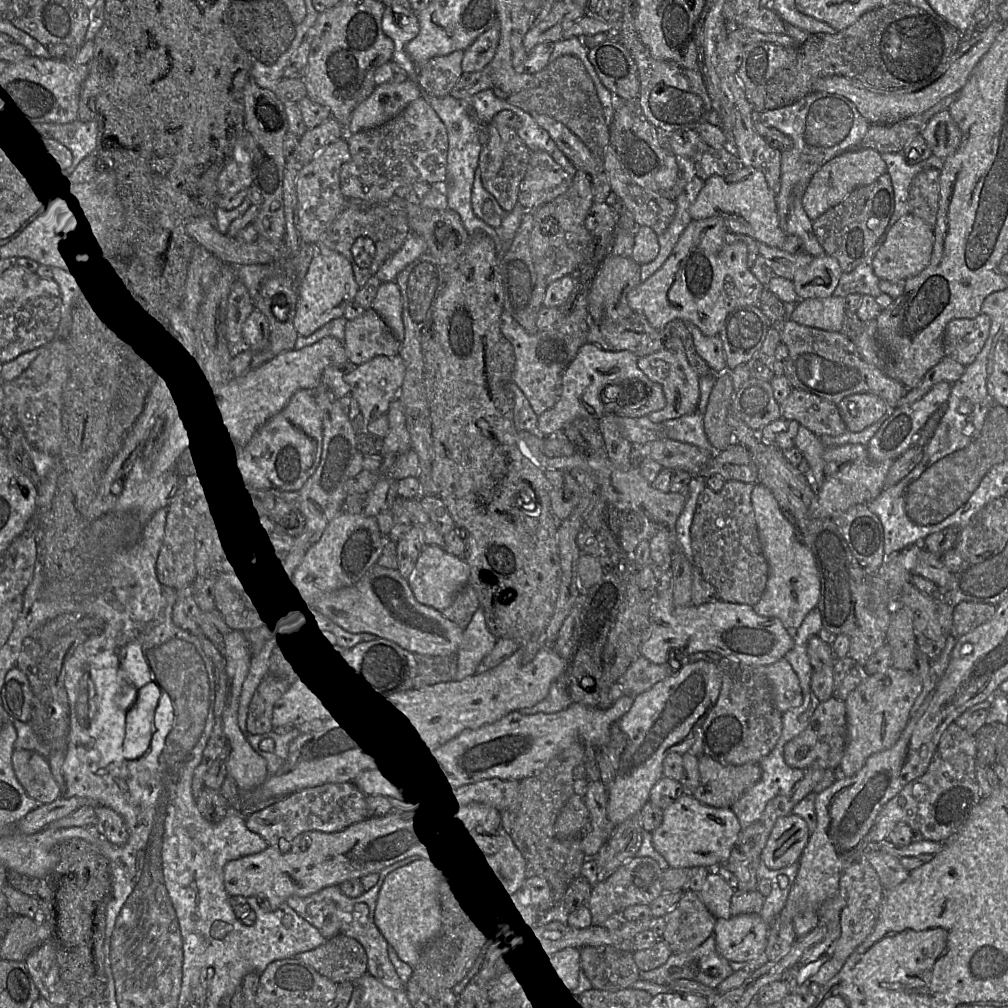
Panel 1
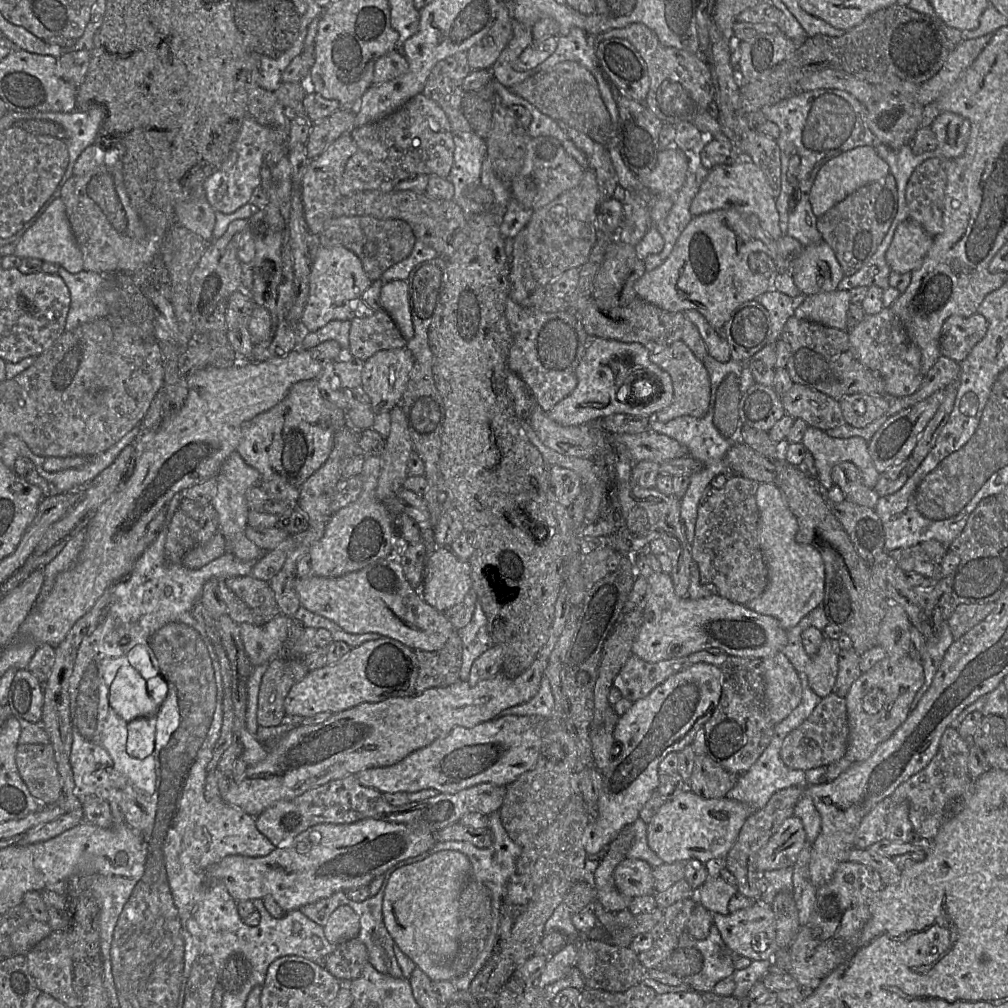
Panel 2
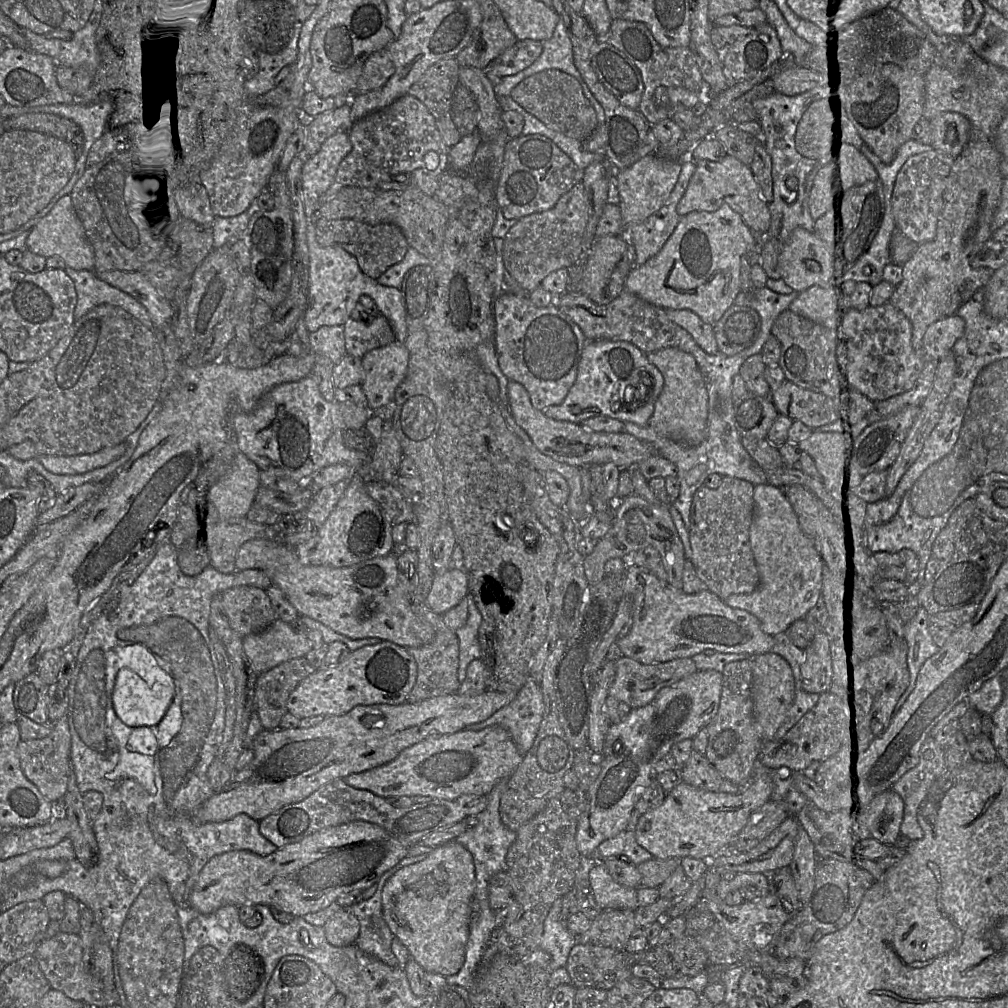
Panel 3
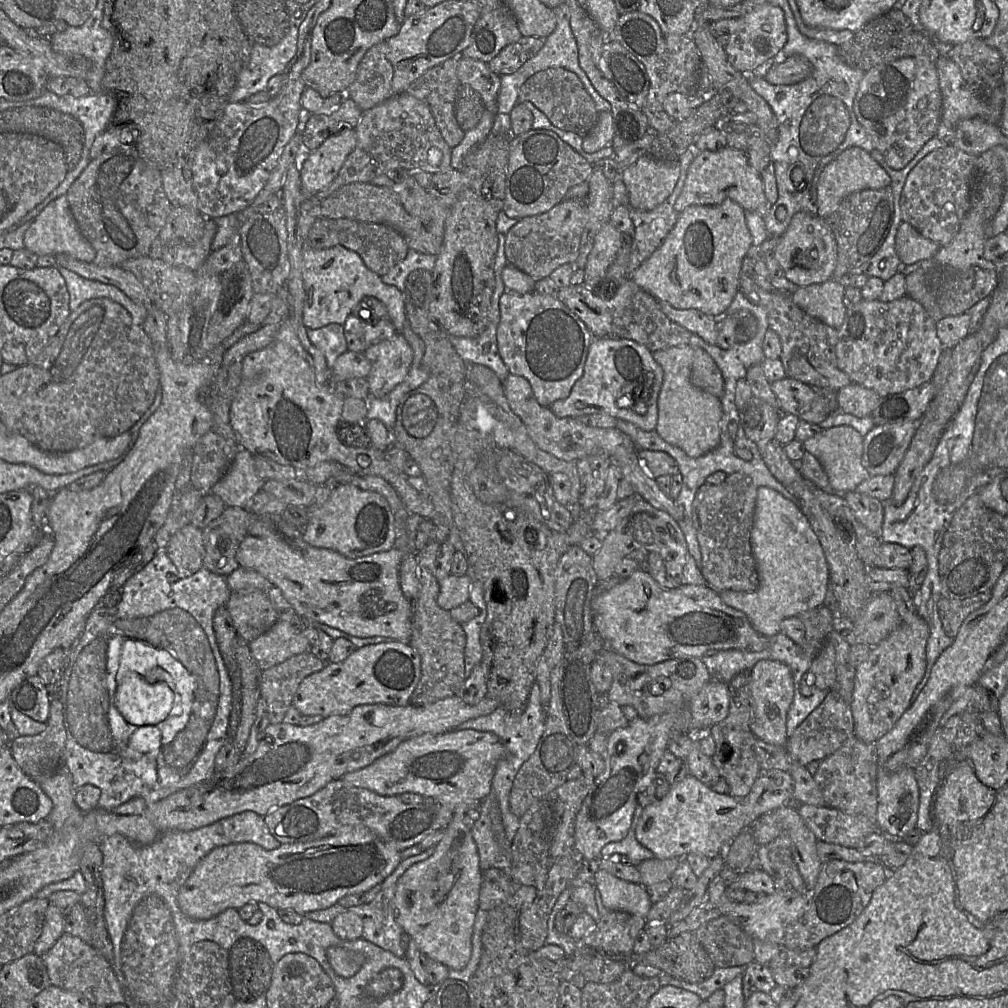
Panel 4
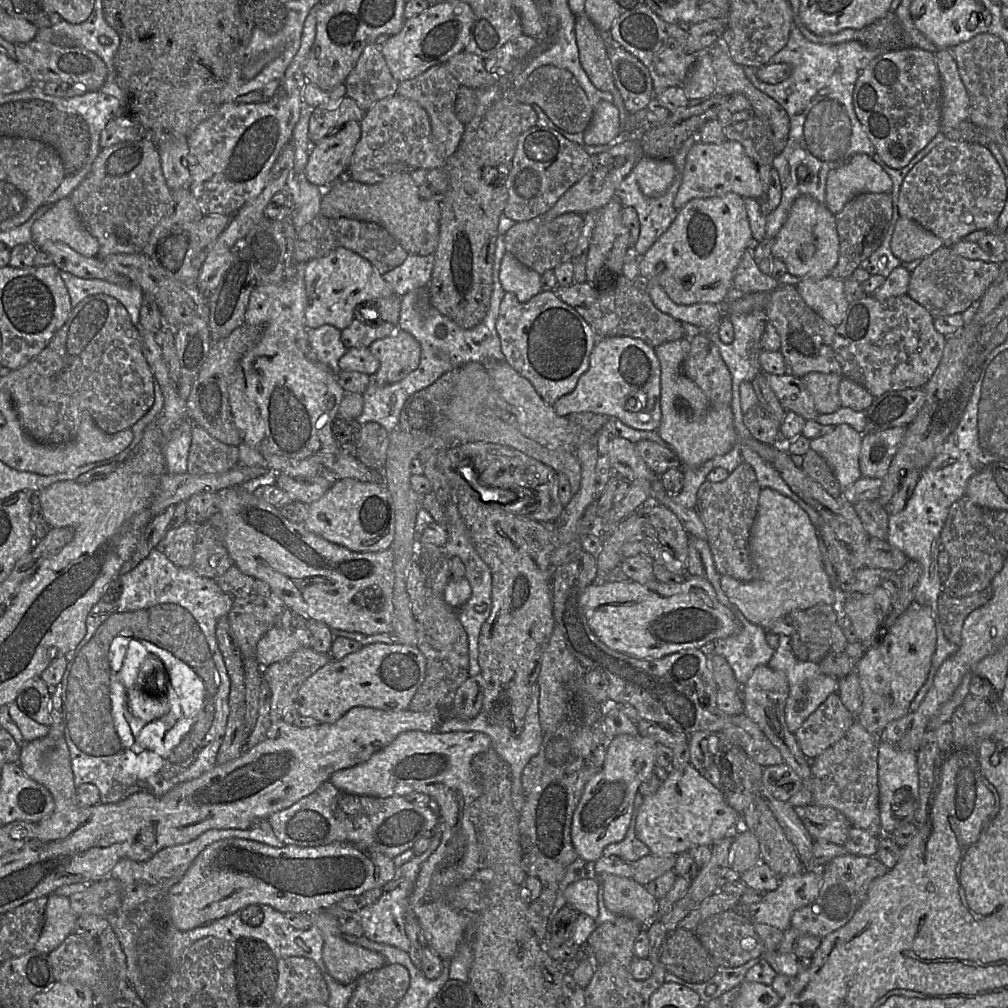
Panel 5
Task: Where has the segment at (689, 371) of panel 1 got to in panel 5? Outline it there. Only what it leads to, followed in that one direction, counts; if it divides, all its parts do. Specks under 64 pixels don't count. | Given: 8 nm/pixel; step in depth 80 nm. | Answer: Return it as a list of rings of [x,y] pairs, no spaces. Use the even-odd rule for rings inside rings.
[[[684,337],[655,348],[661,365],[661,423],[657,429],[659,436],[674,451],[682,467],[699,467],[714,457],[727,454],[737,442],[745,444],[772,465],[782,446],[764,444],[754,438],[738,438],[731,407],[712,407],[703,391],[682,373],[682,365],[690,347],[690,339]],[[682,405],[688,406],[690,413],[680,410]]]

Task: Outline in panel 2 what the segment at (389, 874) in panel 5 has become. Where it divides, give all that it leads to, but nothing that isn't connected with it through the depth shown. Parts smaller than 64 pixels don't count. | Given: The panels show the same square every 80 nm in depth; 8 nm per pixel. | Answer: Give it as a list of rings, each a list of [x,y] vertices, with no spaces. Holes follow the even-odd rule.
[[[366,818],[348,824],[319,824],[299,834],[283,847],[264,857],[230,855],[210,868],[210,875],[221,880],[235,901],[252,901],[272,897],[285,911],[299,910],[302,906],[328,898],[336,892],[368,887],[380,875],[402,860],[429,851],[437,842],[428,829],[411,829],[404,824]]]

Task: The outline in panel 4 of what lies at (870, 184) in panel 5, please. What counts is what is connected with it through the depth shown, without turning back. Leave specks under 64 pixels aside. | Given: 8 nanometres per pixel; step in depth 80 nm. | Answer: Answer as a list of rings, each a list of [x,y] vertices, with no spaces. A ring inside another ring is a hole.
[[[850,147],[826,165],[817,183],[817,215],[823,219],[835,212],[849,195],[865,190],[879,190],[891,185],[891,178],[883,168],[860,147]]]

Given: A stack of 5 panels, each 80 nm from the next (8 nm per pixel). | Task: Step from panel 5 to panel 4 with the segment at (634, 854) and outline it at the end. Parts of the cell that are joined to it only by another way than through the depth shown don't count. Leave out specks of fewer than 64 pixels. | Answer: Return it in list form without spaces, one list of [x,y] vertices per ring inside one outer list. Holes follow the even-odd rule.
[[[637,804],[627,835],[618,842],[606,844],[601,849],[601,858],[614,857],[621,861],[626,861],[638,866],[642,861],[655,857],[654,854],[649,849],[641,845],[635,837],[636,825],[641,816],[642,809],[643,807]]]

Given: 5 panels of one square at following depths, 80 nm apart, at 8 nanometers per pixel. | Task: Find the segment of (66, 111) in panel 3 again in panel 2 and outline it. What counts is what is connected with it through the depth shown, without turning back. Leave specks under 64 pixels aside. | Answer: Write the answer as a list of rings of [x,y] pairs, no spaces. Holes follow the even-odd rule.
[[[92,105],[87,111],[75,109],[68,113],[40,111],[24,113],[32,113],[32,119],[52,121],[63,127],[65,143],[69,151],[69,164],[62,178],[64,183],[73,176],[74,165],[81,153],[96,144],[103,116],[105,114],[107,117],[109,114],[105,105]]]

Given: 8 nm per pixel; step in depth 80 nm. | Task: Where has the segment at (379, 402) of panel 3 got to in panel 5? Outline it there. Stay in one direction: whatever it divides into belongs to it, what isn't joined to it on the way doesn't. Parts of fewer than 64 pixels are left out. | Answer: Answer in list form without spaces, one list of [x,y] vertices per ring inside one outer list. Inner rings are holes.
[[[401,329],[388,337],[374,341],[369,350],[379,362],[373,380],[379,385],[396,383],[416,369],[420,362],[419,342]]]

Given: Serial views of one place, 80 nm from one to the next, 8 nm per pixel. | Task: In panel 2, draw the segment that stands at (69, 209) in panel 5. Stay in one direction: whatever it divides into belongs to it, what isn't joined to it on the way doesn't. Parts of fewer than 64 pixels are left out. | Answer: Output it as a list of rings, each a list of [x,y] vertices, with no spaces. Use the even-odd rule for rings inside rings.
[[[60,198],[48,205],[44,213],[18,240],[14,255],[19,258],[35,258],[43,262],[55,263],[71,273],[83,271],[83,255],[69,225],[65,205]]]

